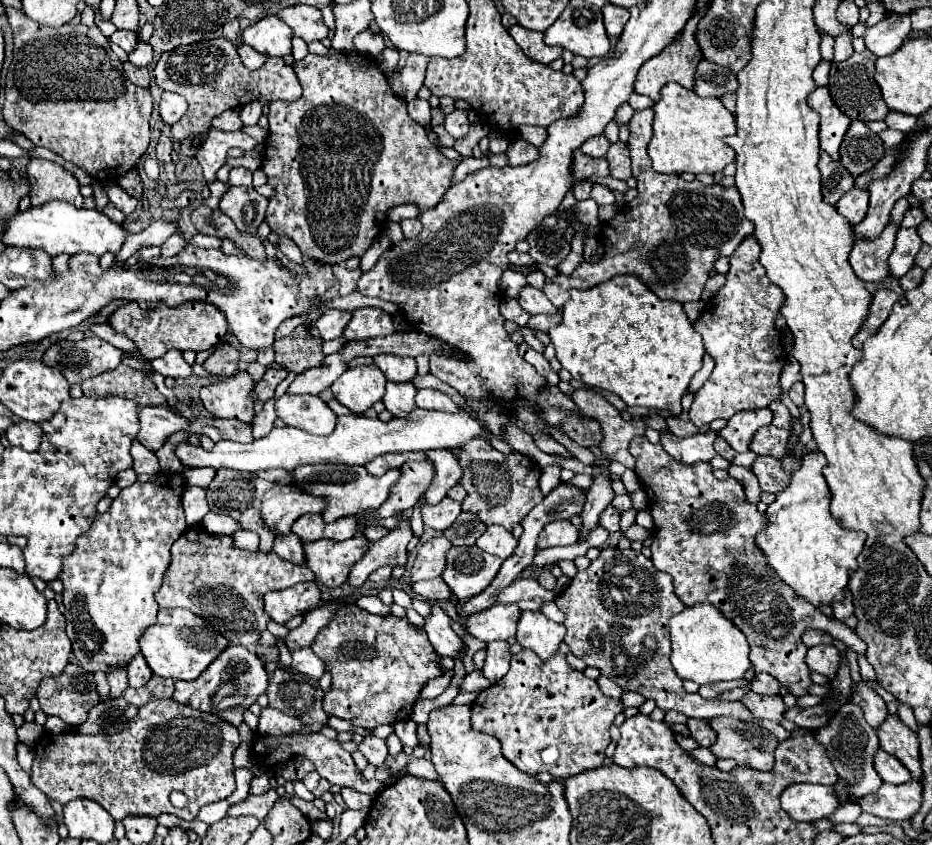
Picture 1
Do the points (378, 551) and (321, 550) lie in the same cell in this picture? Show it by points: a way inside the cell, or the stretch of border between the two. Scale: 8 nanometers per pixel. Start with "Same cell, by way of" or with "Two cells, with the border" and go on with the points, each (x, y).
Two cells, with the border (346, 582), (348, 580), (351, 568), (363, 557), (363, 554), (365, 554), (366, 549), (369, 549), (370, 542)

